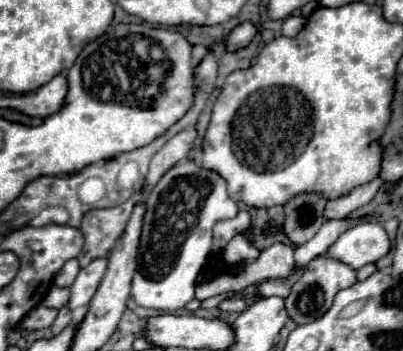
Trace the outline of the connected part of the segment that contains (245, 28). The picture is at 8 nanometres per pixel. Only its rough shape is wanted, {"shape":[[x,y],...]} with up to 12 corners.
{"shape":[[243,23],[231,31],[225,39],[227,49],[245,47],[253,35],[255,27]]}

